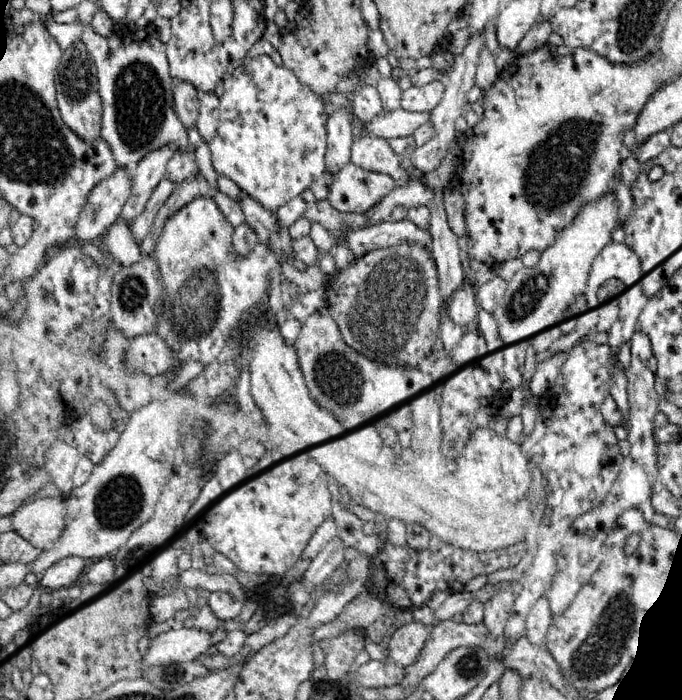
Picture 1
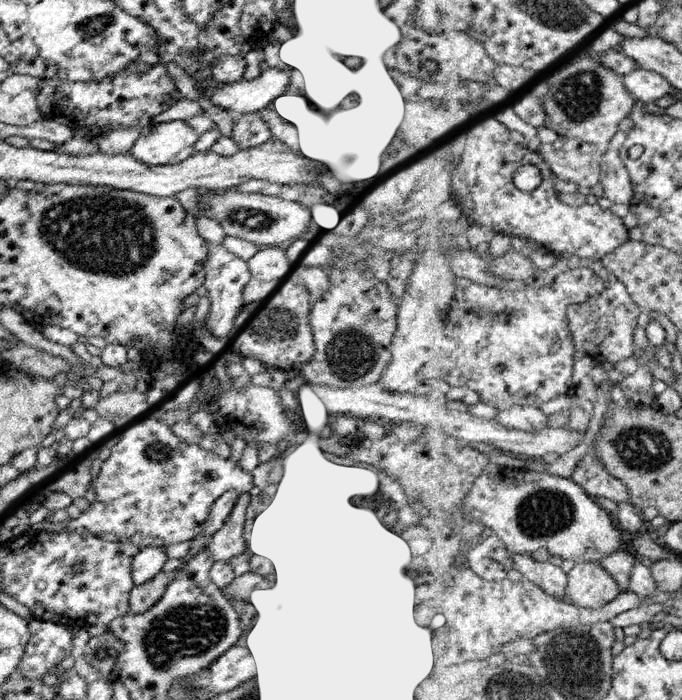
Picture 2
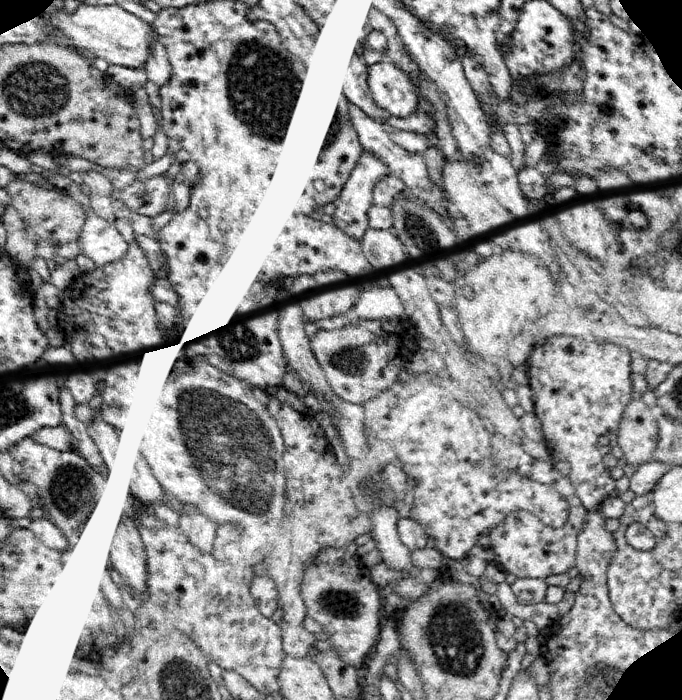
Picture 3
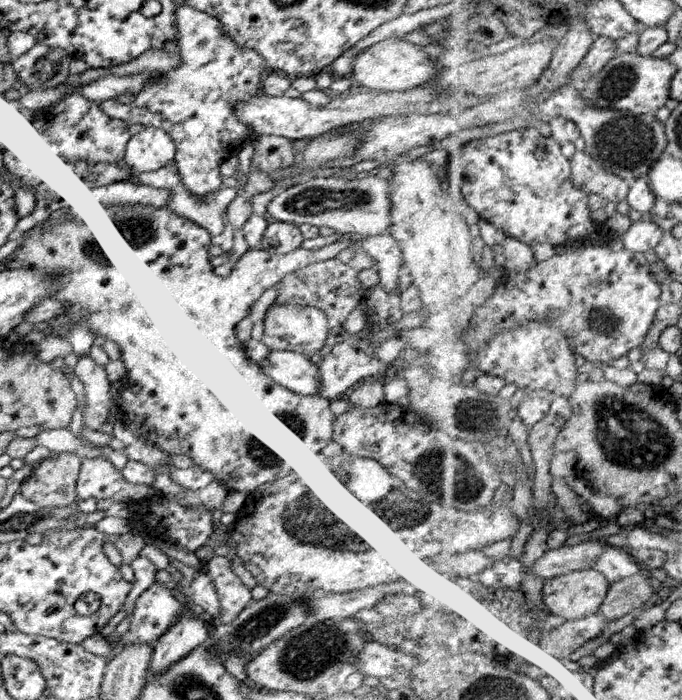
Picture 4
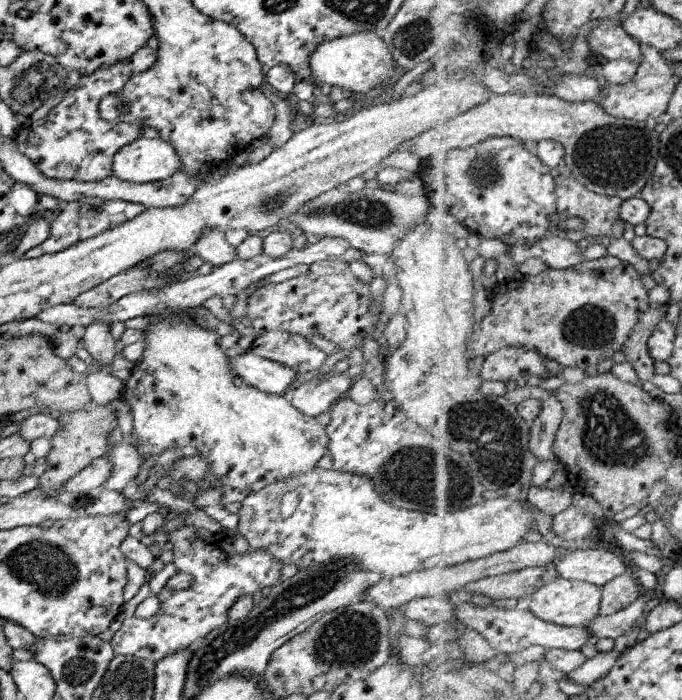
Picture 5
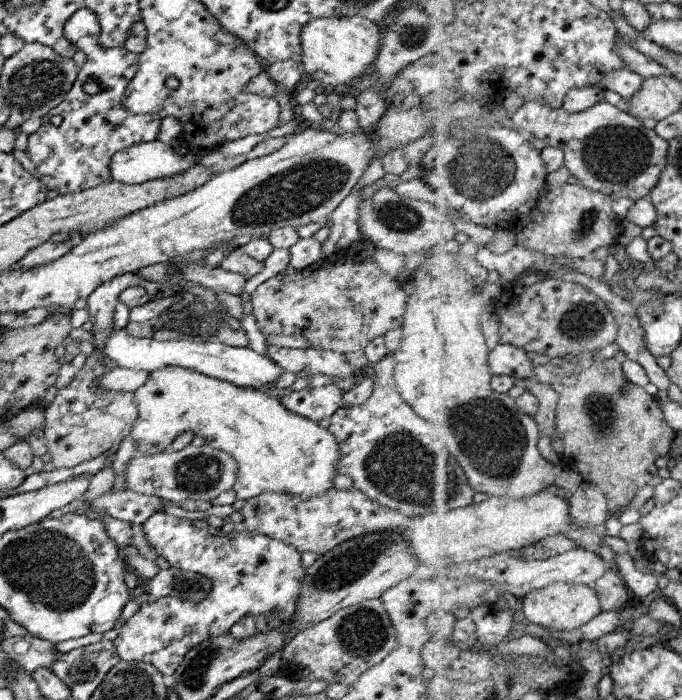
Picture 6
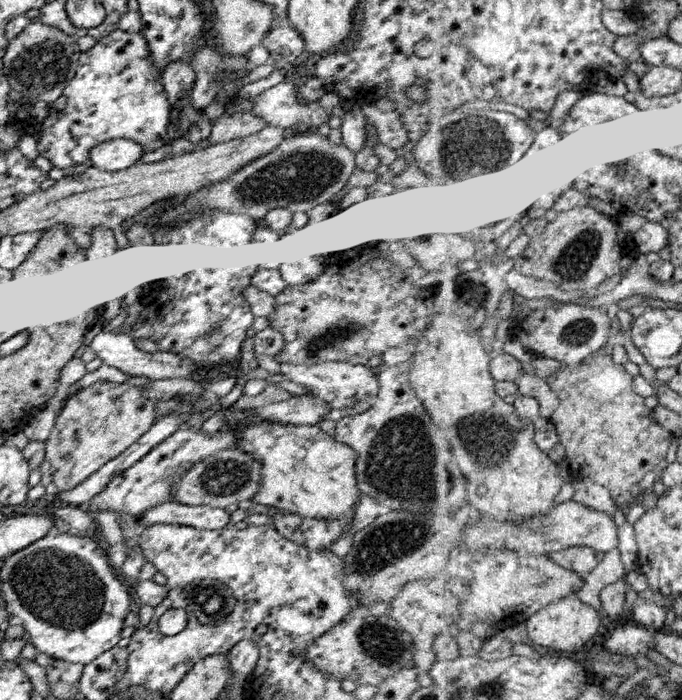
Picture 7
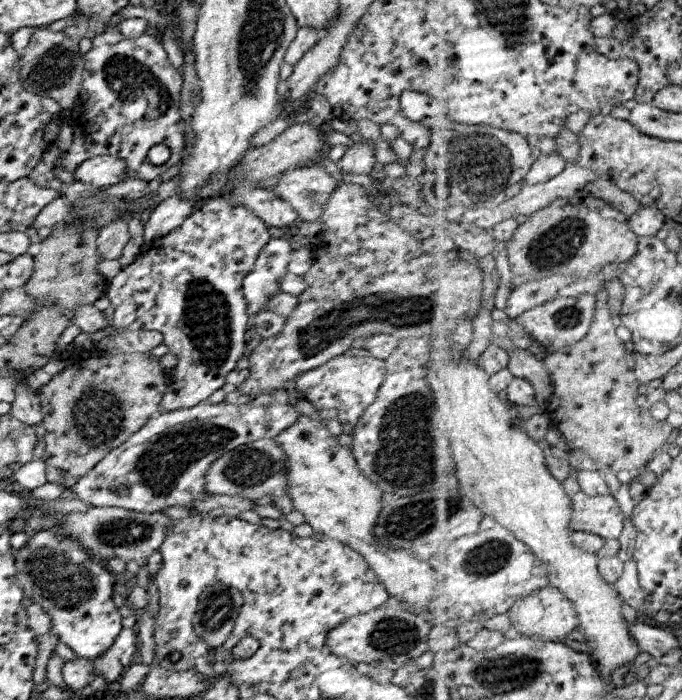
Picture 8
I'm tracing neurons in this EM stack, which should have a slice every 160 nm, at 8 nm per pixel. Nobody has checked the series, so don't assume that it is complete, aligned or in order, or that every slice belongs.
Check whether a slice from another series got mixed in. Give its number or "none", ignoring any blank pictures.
none

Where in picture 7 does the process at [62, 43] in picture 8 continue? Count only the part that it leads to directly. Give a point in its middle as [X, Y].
[40, 64]

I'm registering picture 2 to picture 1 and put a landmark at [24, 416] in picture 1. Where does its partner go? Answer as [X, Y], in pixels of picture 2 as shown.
[510, 628]

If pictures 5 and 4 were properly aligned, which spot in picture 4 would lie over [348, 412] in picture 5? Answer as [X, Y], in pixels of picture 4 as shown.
[357, 402]

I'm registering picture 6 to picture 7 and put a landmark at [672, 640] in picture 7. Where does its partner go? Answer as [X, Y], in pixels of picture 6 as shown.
[667, 623]

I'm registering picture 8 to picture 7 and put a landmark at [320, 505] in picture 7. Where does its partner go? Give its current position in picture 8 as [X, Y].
[319, 502]

